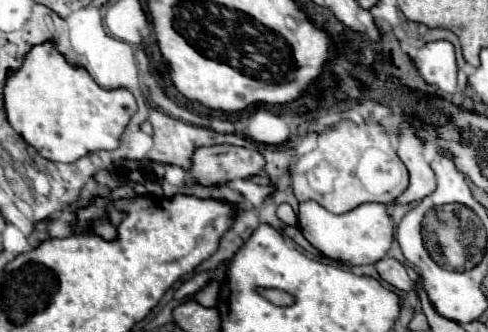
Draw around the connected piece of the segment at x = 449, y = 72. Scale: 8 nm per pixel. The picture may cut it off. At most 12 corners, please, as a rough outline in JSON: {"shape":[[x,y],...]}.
{"shape":[[449,40],[417,50],[421,76],[457,92],[455,48]]}

